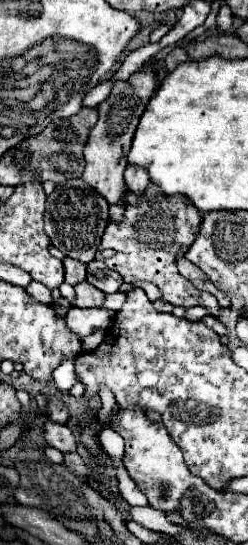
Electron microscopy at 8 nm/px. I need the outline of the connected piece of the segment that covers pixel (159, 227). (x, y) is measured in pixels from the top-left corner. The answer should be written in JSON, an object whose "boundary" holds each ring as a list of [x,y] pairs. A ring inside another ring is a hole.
{"boundary":[[[150,183],[142,197],[134,197],[132,193],[126,195],[124,219],[118,225],[108,223],[98,249],[116,251],[116,255],[112,259],[104,259],[104,263],[110,269],[118,271],[126,283],[150,281],[160,289],[164,301],[168,301],[172,305],[182,305],[186,309],[194,307],[194,305],[204,305],[204,307],[208,307],[210,315],[218,317],[220,305],[218,305],[216,297],[190,285],[188,279],[184,279],[176,269],[176,261],[186,253],[190,243],[194,243],[196,233],[200,229],[200,221],[202,221],[202,215],[190,203],[190,199],[186,199],[182,195],[166,197],[160,193],[160,189],[156,185]]]}

